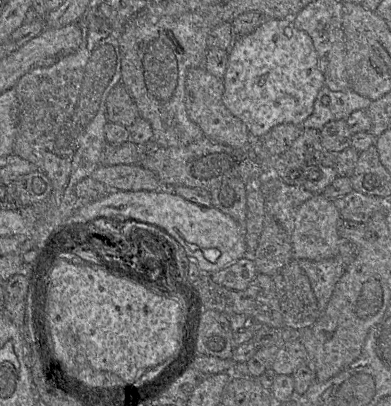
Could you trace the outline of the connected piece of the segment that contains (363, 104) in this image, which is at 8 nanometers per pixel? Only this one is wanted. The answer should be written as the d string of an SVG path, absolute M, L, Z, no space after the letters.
M324 85L315 98L312 114L300 126L320 131L330 121L347 120L354 111L367 110L371 102L351 88L331 91Z

